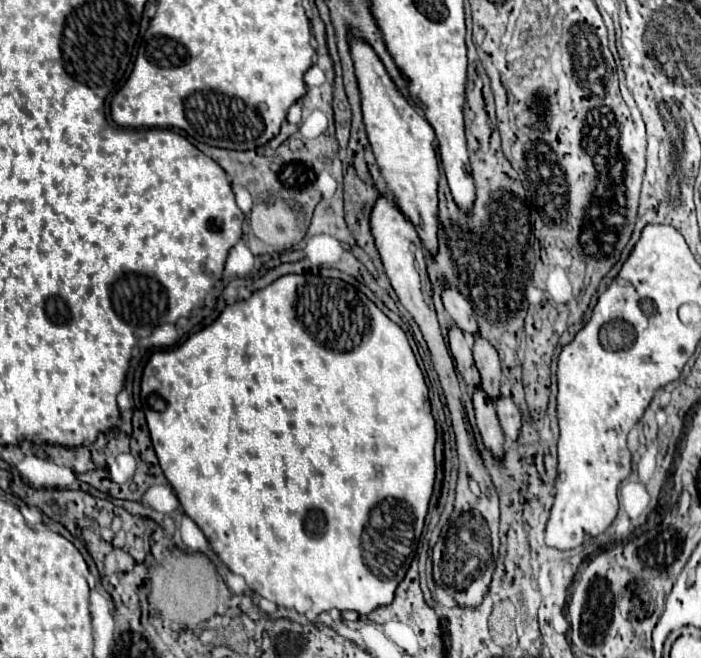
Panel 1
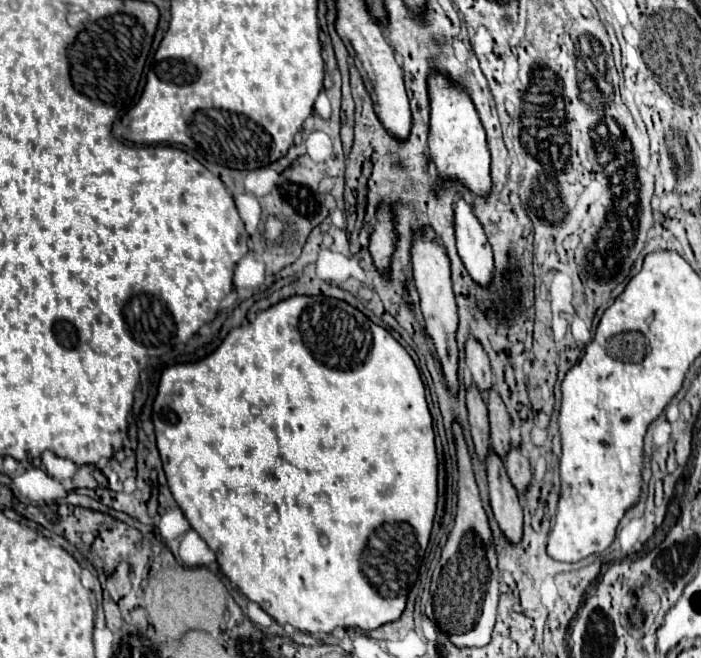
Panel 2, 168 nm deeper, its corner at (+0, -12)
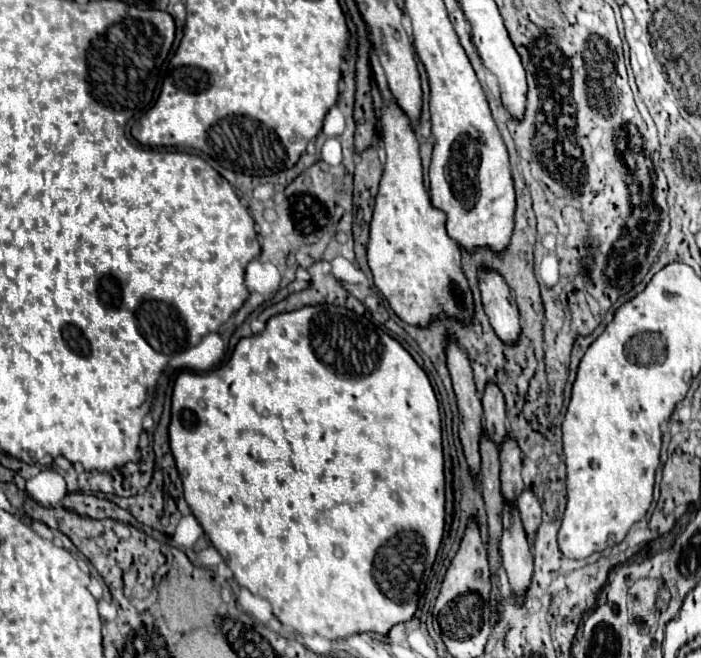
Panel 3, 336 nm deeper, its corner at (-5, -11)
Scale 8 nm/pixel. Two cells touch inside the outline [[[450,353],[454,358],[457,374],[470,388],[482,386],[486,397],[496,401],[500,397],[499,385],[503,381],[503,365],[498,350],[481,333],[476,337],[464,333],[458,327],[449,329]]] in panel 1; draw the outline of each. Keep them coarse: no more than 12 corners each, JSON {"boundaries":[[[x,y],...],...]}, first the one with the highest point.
{"boundaries":[[[449,329],[450,353],[457,374],[470,388],[480,385],[472,345],[474,337]],[[488,338],[472,345],[480,386],[490,401],[500,397],[503,365]]]}

